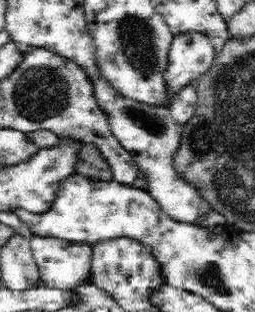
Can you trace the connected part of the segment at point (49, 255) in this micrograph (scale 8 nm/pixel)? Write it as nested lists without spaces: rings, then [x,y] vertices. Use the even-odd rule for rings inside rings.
[[[19,220],[19,235],[23,235],[34,251],[34,259],[38,264],[41,284],[44,287],[52,287],[62,290],[75,290],[83,282],[91,280],[92,245],[87,243],[74,243],[55,237],[39,236]]]

